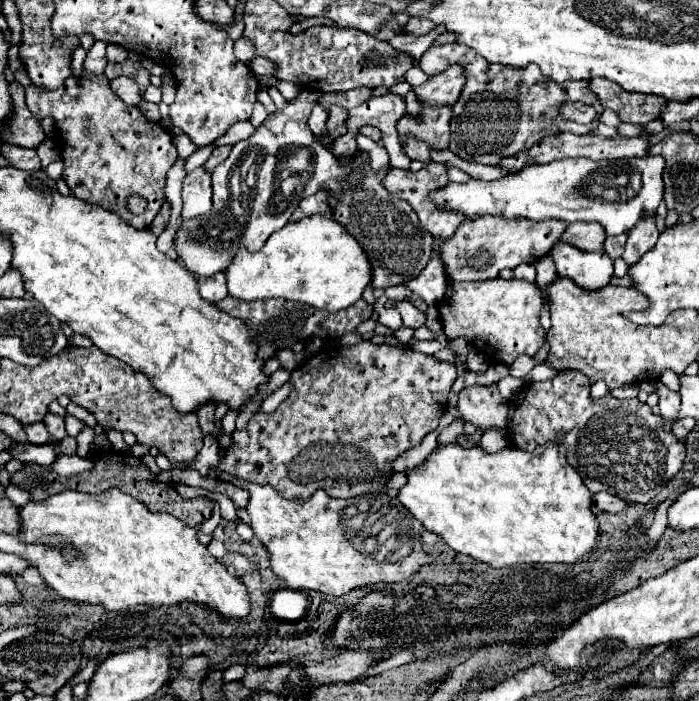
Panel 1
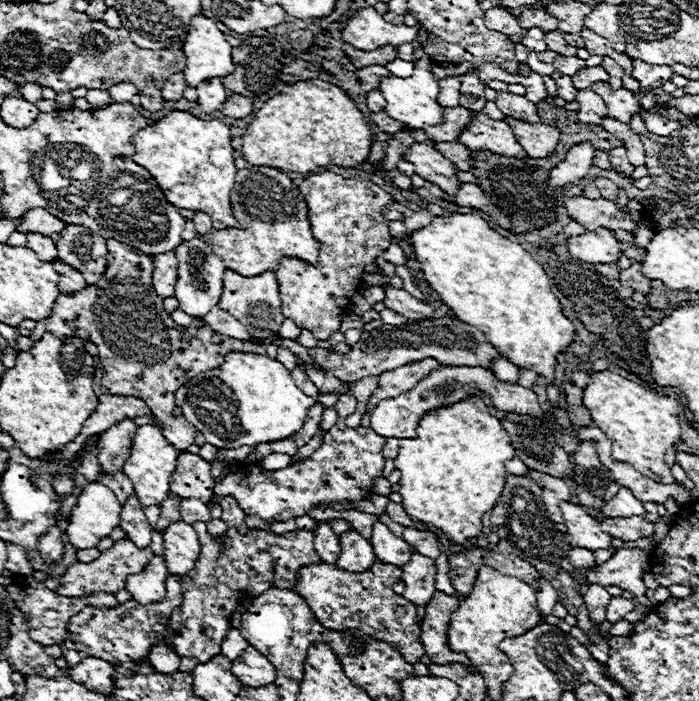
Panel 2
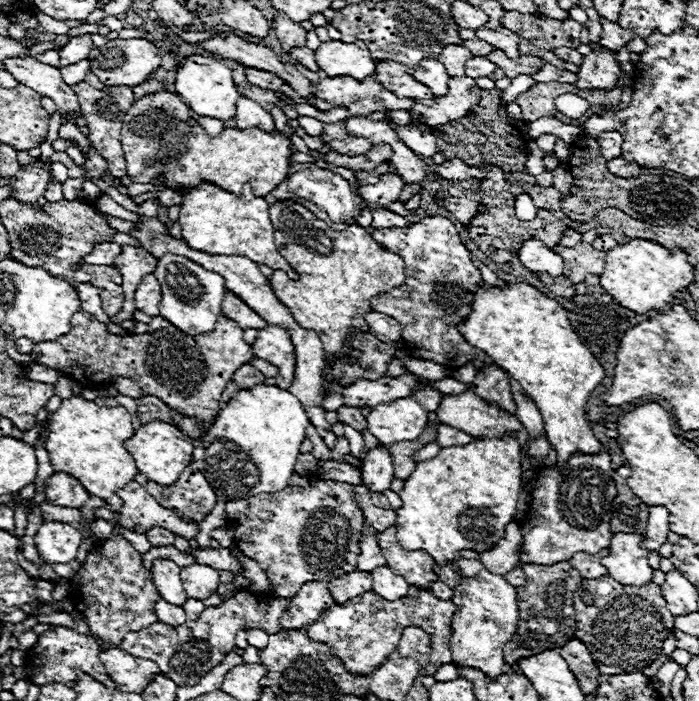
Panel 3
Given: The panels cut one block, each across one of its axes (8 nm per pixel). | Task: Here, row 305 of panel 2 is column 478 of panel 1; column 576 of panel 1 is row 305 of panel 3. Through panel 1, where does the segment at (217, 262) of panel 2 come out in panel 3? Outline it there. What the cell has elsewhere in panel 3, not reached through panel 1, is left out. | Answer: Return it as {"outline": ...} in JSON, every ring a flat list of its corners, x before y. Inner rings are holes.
{"outline":[[162,256,156,262,154,276,158,278,160,288,162,288,162,300,160,300,162,318,166,318,172,326,176,326,178,330,182,330,190,336,214,330,214,324,220,318,220,304,222,304,222,298,226,292,226,286,224,286,224,280,220,278,220,274,208,272,200,264,196,264,184,256],[176,276,186,278,188,286,186,288,180,286]]}

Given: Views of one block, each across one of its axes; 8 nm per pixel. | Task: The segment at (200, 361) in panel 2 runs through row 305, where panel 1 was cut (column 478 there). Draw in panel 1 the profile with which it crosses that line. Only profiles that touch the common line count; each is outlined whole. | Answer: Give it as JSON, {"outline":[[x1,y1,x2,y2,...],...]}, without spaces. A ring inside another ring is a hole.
{"outline":[[444,44,432,46,420,58,420,68,427,75,434,76,446,70,448,64,462,64,466,70,466,86,460,100,454,104,454,118,450,120,450,150,464,160,480,164,498,164,504,156,528,150,550,134,572,132,572,134,590,134,600,123,600,114,604,106,596,100,596,94,588,88,588,80,578,82,554,82,544,76,540,68,504,68,498,64,488,64,480,54,472,52,464,44],[565,101,582,102,592,106,597,113,590,126,582,126,570,120,564,120,558,114,558,104]]}

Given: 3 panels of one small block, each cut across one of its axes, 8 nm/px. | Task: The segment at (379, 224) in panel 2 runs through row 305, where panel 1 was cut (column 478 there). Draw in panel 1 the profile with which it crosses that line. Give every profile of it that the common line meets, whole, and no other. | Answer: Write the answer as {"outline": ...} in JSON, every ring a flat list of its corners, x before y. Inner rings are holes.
{"outline":[[494,278,484,282,448,284,438,312,448,340,470,338,470,342,486,352,486,356,502,352,502,356,496,356,496,362,510,366,520,354,534,356,544,346,546,330,538,322,540,308,542,294,536,284,526,280]]}

